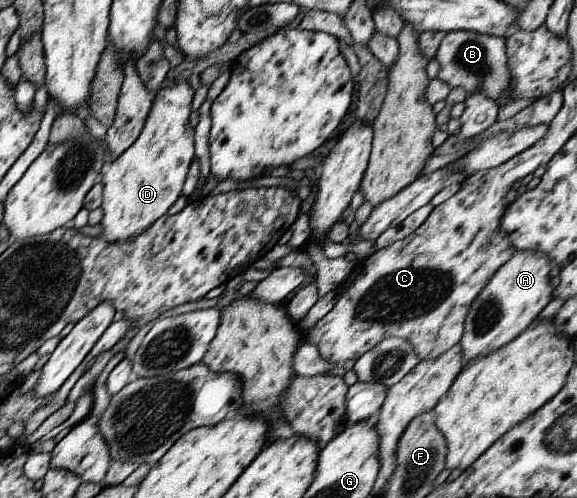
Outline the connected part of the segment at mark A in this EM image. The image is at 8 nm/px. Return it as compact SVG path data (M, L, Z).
M534 249L518 250L498 269L486 283L482 292L472 301L467 317L461 349L464 365L478 355L488 354L512 342L521 332L539 318L544 307L553 299L549 256Z

